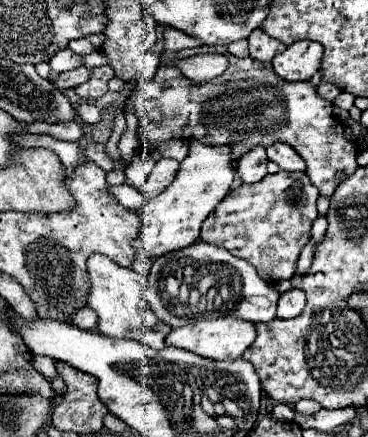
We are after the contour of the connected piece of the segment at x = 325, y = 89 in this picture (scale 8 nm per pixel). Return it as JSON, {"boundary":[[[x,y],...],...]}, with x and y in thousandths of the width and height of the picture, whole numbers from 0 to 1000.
{"boundary":[[[872,188],[867,192],[867,220],[883,229],[910,229],[921,220],[921,197],[899,197],[899,188]]]}

